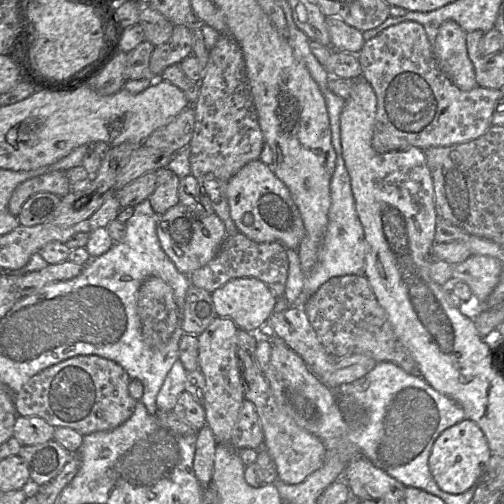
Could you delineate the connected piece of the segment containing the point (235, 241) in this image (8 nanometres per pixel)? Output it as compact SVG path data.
M241 232L226 236L217 254L207 264L189 274L190 285L210 294L235 278L254 277L262 281L274 296L282 298L288 277L289 261L286 248L277 241L256 242Z

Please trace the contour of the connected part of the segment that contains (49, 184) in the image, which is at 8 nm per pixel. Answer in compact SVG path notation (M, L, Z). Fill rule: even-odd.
M54 171L28 179L19 184L11 194L8 202L8 212L13 216L21 211L23 204L34 194L50 192L59 197L70 192L70 183L65 171Z

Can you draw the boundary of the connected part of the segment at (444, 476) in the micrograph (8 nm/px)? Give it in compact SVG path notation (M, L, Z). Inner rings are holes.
M469 419L445 429L434 441L428 464L439 488L449 494L462 494L477 484L486 471L492 453L486 437Z

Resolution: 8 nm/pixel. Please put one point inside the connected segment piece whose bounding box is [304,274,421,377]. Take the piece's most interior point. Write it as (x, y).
(344, 312)

